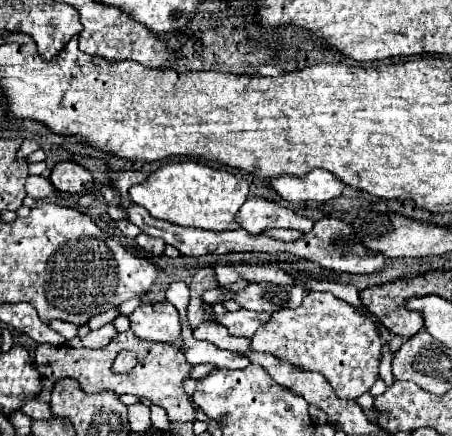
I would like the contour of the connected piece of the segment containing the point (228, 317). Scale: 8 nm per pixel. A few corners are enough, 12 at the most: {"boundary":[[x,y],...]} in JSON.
{"boundary":[[240,309],[218,321],[230,335],[252,337],[270,313]]}

